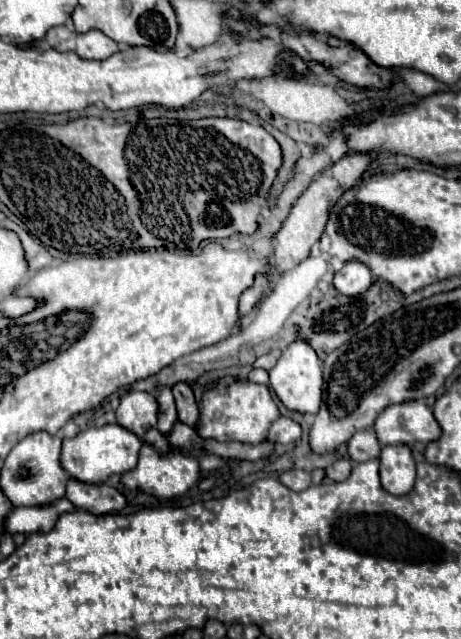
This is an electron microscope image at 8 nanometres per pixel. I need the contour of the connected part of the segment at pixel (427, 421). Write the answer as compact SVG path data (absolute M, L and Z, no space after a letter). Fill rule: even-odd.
M422 401L388 405L378 415L374 431L382 445L410 445L416 441L430 443L442 433L432 411Z

